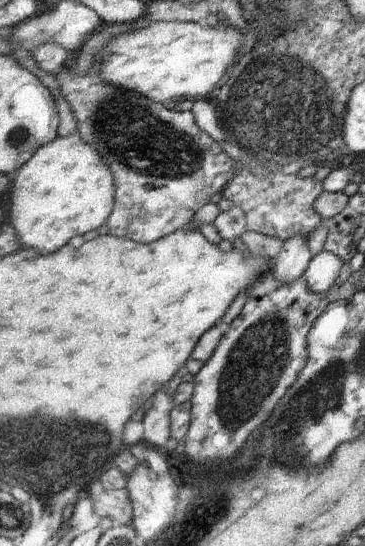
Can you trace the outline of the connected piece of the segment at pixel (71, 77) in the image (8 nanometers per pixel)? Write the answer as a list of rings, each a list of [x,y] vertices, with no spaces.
[[[66,64],[56,75],[58,89],[71,107],[82,139],[102,155],[114,175],[117,202],[107,227],[109,234],[134,239],[138,243],[153,243],[192,224],[194,215],[210,203],[218,193],[223,194],[230,181],[237,175],[234,159],[218,143],[196,125],[191,112],[166,109],[165,105],[138,95],[136,91],[114,87],[102,79],[102,71],[90,68],[85,75],[78,75],[75,66]]]

